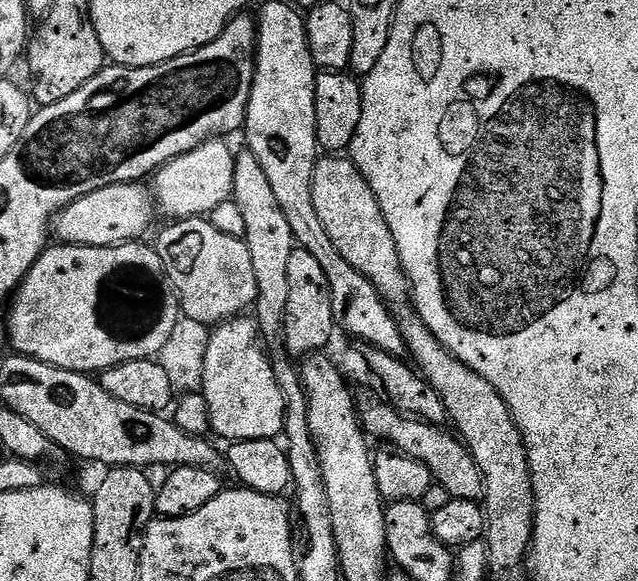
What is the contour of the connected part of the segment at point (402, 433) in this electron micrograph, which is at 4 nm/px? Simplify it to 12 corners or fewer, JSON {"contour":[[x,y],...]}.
{"contour":[[357,402],[362,428],[424,463],[453,499],[481,502],[486,480],[453,432]]}

